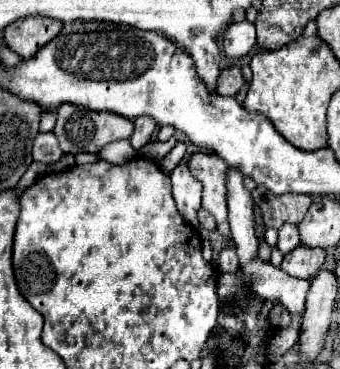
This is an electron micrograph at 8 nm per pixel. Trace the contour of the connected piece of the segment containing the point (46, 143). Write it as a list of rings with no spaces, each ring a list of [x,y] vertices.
[[[53,132],[39,134],[33,142],[33,160],[43,164],[55,164],[63,158],[63,150],[59,148],[59,142],[55,140]]]

